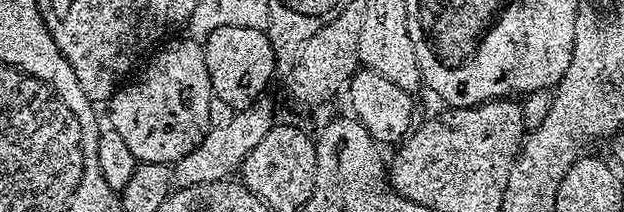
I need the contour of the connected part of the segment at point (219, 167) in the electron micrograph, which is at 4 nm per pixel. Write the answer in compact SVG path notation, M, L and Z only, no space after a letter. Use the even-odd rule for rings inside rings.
M258 100L248 109L237 112L229 125L211 127L202 144L198 144L198 148L194 148L194 152L182 156L174 164L175 185L182 187L214 184L239 175L243 171L244 161L250 156L250 152L254 152L254 148L258 148L258 144L273 128L272 106L264 101Z

